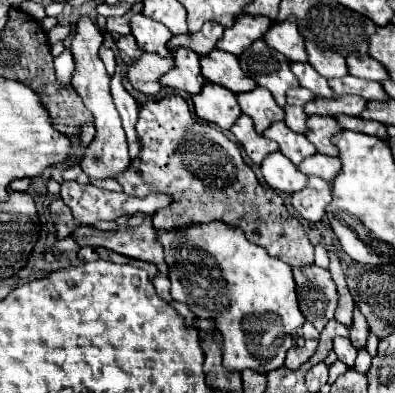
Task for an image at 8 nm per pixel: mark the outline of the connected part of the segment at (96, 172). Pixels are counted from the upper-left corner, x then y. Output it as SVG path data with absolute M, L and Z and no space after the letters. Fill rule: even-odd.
M81 16L77 20L77 28L71 40L71 54L75 58L75 72L73 72L73 86L77 90L77 94L83 98L85 106L91 110L91 114L95 116L95 138L93 142L87 146L85 150L85 158L81 160L81 168L83 172L91 178L91 180L105 180L105 178L115 178L117 174L123 174L129 164L129 152L127 152L127 140L125 140L125 130L121 126L121 118L117 114L117 108L113 104L111 98L111 90L109 90L109 76L105 72L105 66L99 58L99 46L103 44L103 36L99 32L99 28L93 24L93 20L89 16Z

